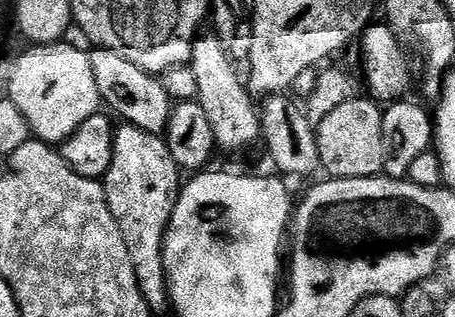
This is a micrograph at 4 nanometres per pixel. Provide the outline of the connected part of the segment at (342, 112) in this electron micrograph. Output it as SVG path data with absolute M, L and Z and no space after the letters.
M361 96L350 104L341 104L322 124L315 127L318 140L320 164L325 175L333 178L375 178L384 174L384 141L382 140L382 120L384 110L371 97Z

